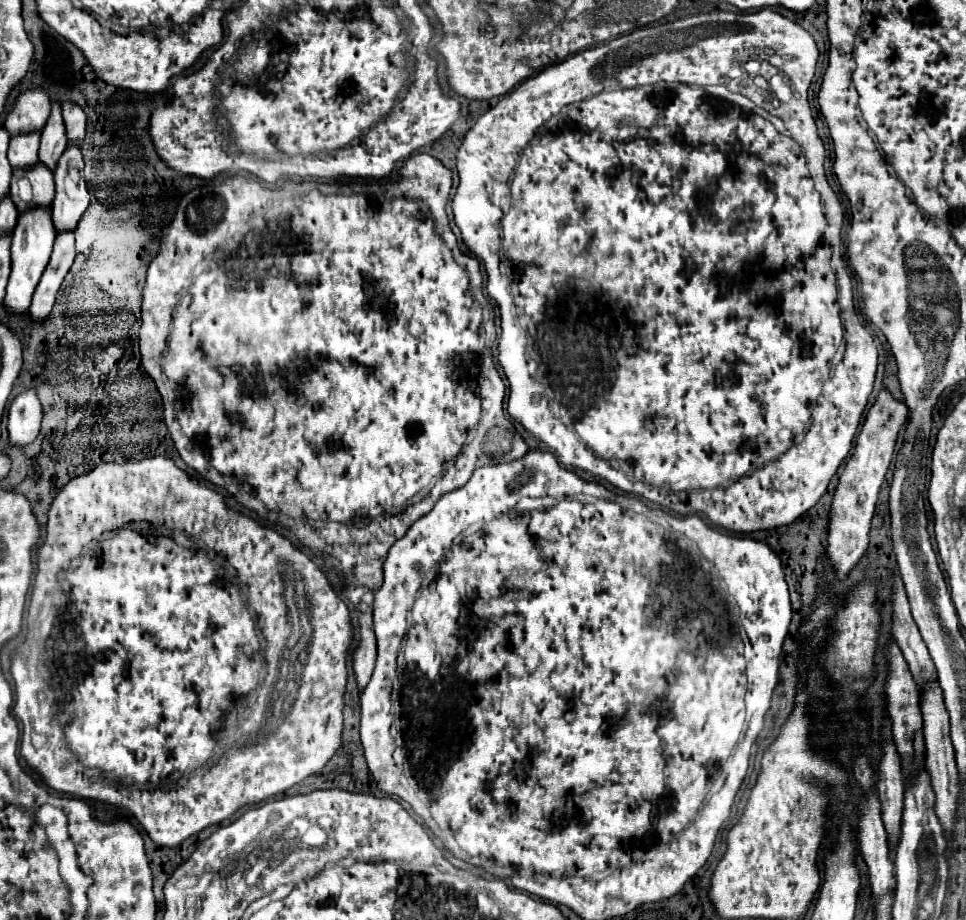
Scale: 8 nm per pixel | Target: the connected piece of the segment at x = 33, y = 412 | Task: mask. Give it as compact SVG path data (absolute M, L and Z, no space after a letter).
M24 388L8 408L8 434L10 444L26 446L36 440L40 432L40 422L44 418L42 402L38 398L38 388Z

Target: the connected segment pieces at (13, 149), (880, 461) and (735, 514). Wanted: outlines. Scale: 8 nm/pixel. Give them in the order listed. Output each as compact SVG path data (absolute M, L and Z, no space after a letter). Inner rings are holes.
M20 132L10 138L8 160L12 168L28 168L38 162L38 140L40 132Z
M882 386L862 424L860 436L856 440L856 452L848 460L840 476L840 484L834 492L826 552L836 568L838 578L844 578L868 548L868 530L870 530L870 520L874 514L876 500L878 500L878 490L892 462L898 430L904 426L906 418L908 418L908 406L904 402L898 402L890 394L890 390Z
M714 10L714 12L704 12L704 14L696 14L696 16L678 18L674 22L666 22L666 24L658 24L658 26L638 28L638 30L634 30L630 34L624 34L624 36L614 38L608 44L602 44L598 48L582 50L582 52L578 52L578 54L574 54L574 56L570 56L570 58L566 58L566 60L562 60L558 64L546 66L536 76L524 80L518 88L514 88L512 92L508 92L494 108L490 108L484 116L478 118L478 122L466 132L466 136L462 140L462 146L460 146L458 154L456 154L456 170L458 170L458 176L460 176L460 184L458 184L458 190L456 190L454 198L452 198L452 212L454 212L454 222L460 228L460 234L462 234L462 240L466 244L466 248L484 262L484 268L486 268L486 274L488 274L488 284L486 284L488 296L500 308L502 334L500 334L500 342L498 342L498 362L500 362L500 366L502 366L502 370L506 374L508 384L510 384L510 396L508 396L507 403L508 414L514 420L518 420L528 434L532 434L534 438L542 440L548 448L554 448L554 454L556 454L556 458L558 458L558 462L562 466L566 466L566 468L580 468L580 470L584 470L584 472L588 472L592 476L610 482L613 487L618 488L622 492L632 494L642 493L642 497L644 498L652 498L655 494L658 494L658 500L654 500L654 504L658 504L662 508L668 508L672 512L678 512L678 514L704 514L712 524L722 526L728 532L756 532L756 530L770 530L770 528L776 528L776 526L792 524L800 514L804 514L808 508L812 508L822 498L822 494L826 492L826 488L828 488L832 476L836 474L838 466L848 456L846 452L852 448L852 442L856 438L858 424L860 424L860 418L866 408L866 404L868 404L868 398L870 398L870 392L872 392L872 384L874 384L874 376L876 376L877 372L878 350L874 346L874 340L872 340L870 332L860 324L858 310L854 308L854 302L852 302L852 280L850 280L850 274L846 270L846 260L844 260L846 254L844 254L844 244L840 240L844 224L844 212L842 212L839 197L829 185L826 176L824 176L824 160L826 160L824 142L818 136L818 128L814 124L814 118L812 118L812 112L810 112L810 104L808 102L808 90L810 88L810 82L812 82L812 76L814 76L814 70L816 70L816 60L818 60L818 46L816 46L814 38L802 26L798 26L796 22L788 20L786 16L782 16L782 14L774 12L774 10L758 10L758 12L722 12L722 10ZM754 60L760 62L760 70L758 70L756 76L750 76L746 72L746 64L750 64ZM774 74L782 74L784 76L784 82L790 86L790 100L788 102L780 102L774 96L774 92L770 88L770 82L768 82ZM660 80L662 82L682 82L682 84L674 84L674 88L672 88L672 84L654 84L654 82L660 82ZM502 270L504 270L504 274L508 278L508 292L510 292L514 304L510 304L510 296L506 296L506 280L502 280ZM562 292L566 292L564 294L566 296L566 302L554 300L554 296L562 296Z

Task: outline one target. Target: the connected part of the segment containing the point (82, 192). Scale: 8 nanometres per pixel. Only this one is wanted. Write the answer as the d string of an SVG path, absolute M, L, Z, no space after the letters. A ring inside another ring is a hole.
M72 142L66 146L54 168L56 196L52 202L52 216L54 216L56 232L62 232L62 228L74 230L84 210L88 208L90 196L86 190L82 168L84 162L80 148L76 142Z

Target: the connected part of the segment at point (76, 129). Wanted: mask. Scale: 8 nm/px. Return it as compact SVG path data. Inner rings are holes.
M64 102L62 104L62 116L64 116L64 124L66 124L66 132L68 132L68 140L78 140L82 142L84 138L84 130L86 130L86 114L80 108L78 102Z

